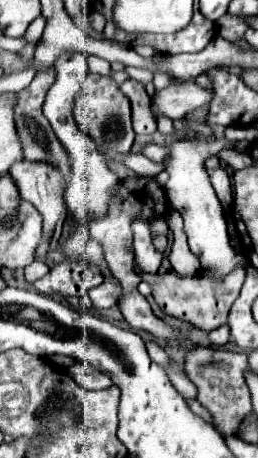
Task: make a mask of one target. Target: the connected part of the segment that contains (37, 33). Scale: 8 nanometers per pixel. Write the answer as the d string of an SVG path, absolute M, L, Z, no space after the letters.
M37 17L37 21L33 21L33 25L29 25L29 29L27 29L27 33L25 33L25 39L37 41L37 39L43 35L45 25L47 25L47 19L45 19L45 17Z

